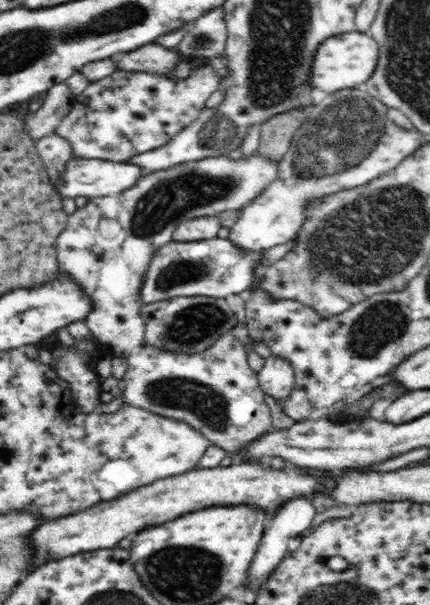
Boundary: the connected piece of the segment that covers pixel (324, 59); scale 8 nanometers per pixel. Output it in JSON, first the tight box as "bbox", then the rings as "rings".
{"bbox":[309,32,378,94],"rings":[[[348,32],[324,40],[316,48],[309,82],[314,88],[326,91],[328,94],[340,90],[354,89],[372,75],[378,57],[378,44],[368,32]]]}

